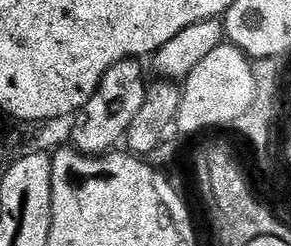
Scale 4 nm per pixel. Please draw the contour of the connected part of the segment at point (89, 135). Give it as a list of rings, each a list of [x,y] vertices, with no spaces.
[[[137,59],[117,61],[117,65],[113,65],[105,77],[101,77],[97,93],[93,93],[93,97],[89,97],[86,105],[74,116],[70,146],[83,155],[106,155],[114,152],[118,148],[115,146],[126,140],[129,125],[140,112],[149,88],[149,80],[143,76],[143,65]]]

